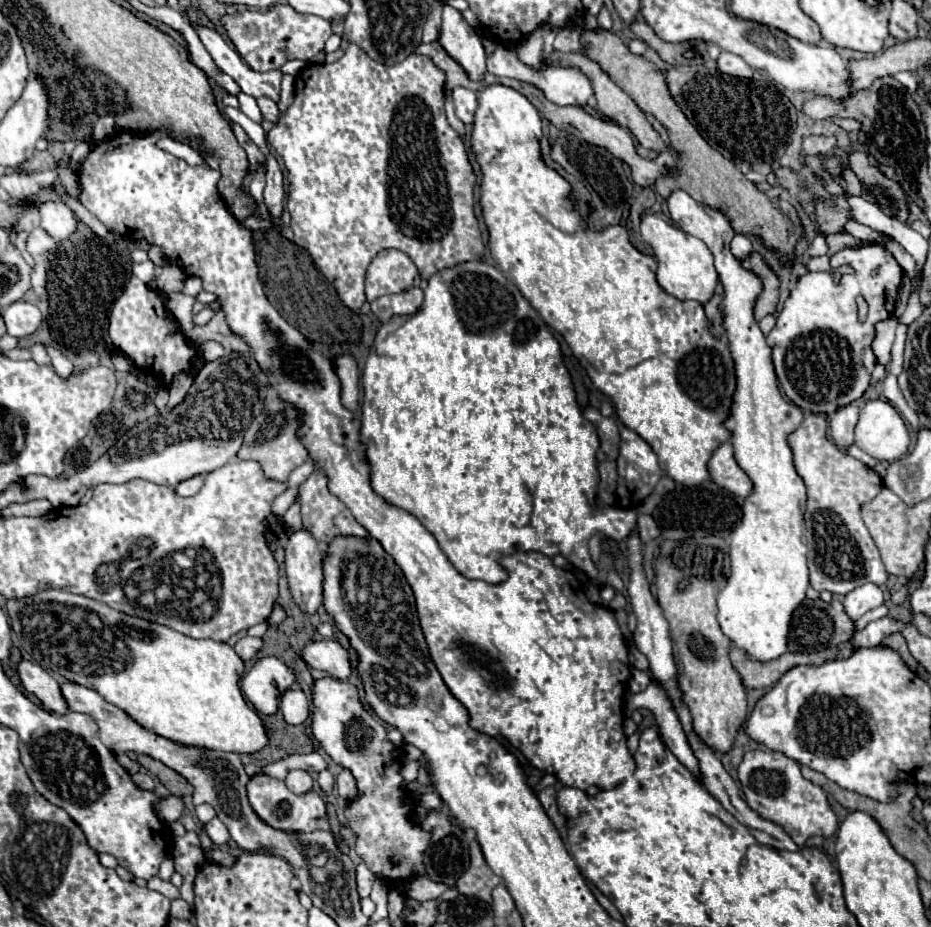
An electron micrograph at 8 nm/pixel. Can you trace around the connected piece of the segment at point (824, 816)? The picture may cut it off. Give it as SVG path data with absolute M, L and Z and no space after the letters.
M747 752L737 768L737 774L749 806L753 806L761 818L777 822L777 826L781 826L793 838L793 842L797 842L797 846L805 846L807 838L811 836L827 838L837 830L837 818L827 802L827 794L803 778L801 766L791 758L785 758L781 752Z

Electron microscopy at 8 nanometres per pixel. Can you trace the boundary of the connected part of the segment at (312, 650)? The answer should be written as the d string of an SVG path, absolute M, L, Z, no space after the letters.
M321 640L317 644L307 644L303 648L303 658L317 670L323 672L337 672L341 680L351 676L351 662L349 652L337 640Z

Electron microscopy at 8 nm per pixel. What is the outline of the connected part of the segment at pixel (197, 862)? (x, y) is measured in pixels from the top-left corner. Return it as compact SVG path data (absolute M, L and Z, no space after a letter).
M187 832L187 836L177 838L171 844L171 854L175 860L175 870L183 876L181 898L193 904L193 880L197 876L199 866L205 862L203 850L199 846L199 838L195 832Z

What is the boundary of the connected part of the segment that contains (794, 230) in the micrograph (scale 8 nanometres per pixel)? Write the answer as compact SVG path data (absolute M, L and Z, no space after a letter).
M585 30L581 32L581 42L585 46L585 54L591 60L595 60L613 78L613 82L617 82L617 86L621 86L635 100L635 104L643 112L651 112L665 126L669 134L669 142L673 144L673 148L681 152L677 158L679 162L677 176L675 178L661 176L655 182L657 194L661 194L663 198L669 198L673 190L681 188L689 192L697 202L713 210L721 210L729 218L735 232L759 236L763 246L773 254L777 254L781 262L783 262L783 256L795 256L797 242L801 240L801 232L803 232L803 224L797 216L797 210L785 200L769 198L767 194L763 194L751 180L747 180L741 174L741 170L733 162L723 158L717 150L713 150L701 138L701 134L685 118L677 102L673 102L669 94L669 86L665 82L665 74L653 62L633 54L617 34L611 34L607 30L601 30L601 32Z

